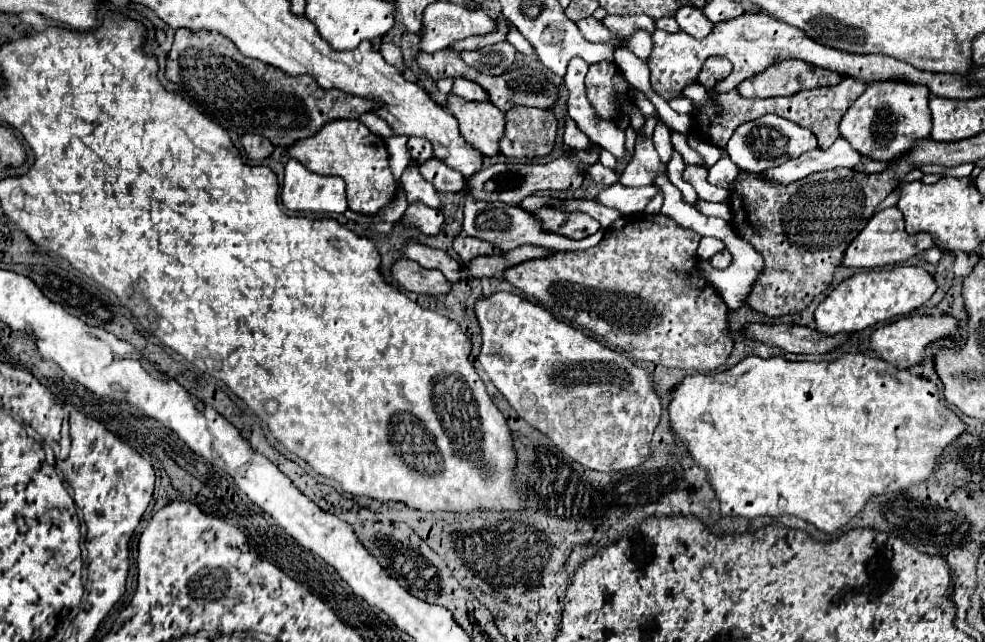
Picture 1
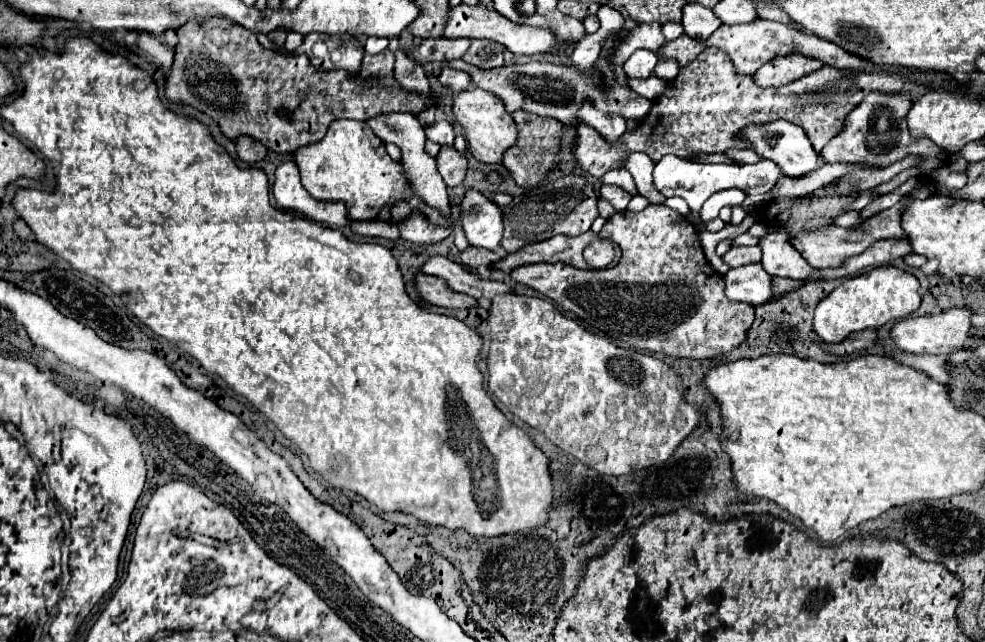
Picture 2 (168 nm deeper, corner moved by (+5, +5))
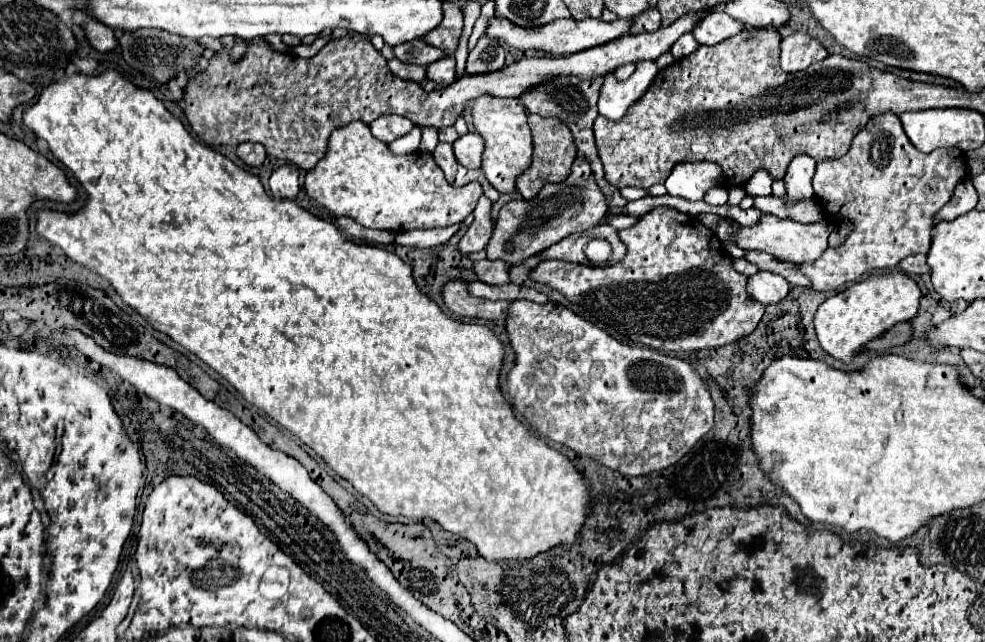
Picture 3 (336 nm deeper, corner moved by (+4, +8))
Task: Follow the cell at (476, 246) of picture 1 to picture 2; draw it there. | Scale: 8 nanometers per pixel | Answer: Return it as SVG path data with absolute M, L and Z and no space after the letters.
M468 246L466 252L460 252L460 260L464 266L470 268L480 268L480 266L490 266L502 258L502 252L492 252L486 248L474 248Z

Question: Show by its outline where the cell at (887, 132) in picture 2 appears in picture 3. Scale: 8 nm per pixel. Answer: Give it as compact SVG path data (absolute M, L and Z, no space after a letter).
M883 113L879 117L873 117L855 135L851 149L841 159L821 161L817 165L817 173L813 177L813 189L817 203L825 213L825 219L833 225L851 223L853 229L841 247L837 249L829 247L815 263L799 265L801 271L813 281L813 287L817 291L831 291L859 279L867 271L895 267L901 259L909 255L929 253L933 237L933 215L951 199L951 193L959 183L965 181L965 177L967 177L967 163L965 163L965 153L961 149L953 147L935 149L933 153L925 155L911 145L895 113Z

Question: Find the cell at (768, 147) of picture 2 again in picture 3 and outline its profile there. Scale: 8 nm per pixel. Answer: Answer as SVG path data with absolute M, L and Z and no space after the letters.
M799 155L791 161L785 175L785 191L789 201L805 201L813 199L811 179L815 175L815 159L807 155Z

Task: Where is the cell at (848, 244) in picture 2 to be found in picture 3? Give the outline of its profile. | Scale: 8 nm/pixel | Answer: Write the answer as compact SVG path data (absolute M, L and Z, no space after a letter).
M761 215L759 223L753 227L739 227L733 229L733 221L731 219L721 219L717 225L715 235L721 241L733 241L737 247L745 249L745 251L765 251L771 253L775 257L779 257L781 261L789 261L789 263L813 263L817 261L823 251L827 249L827 237L833 231L829 221L819 221L813 225L803 225L803 223L795 223L789 219L779 219L775 215Z

